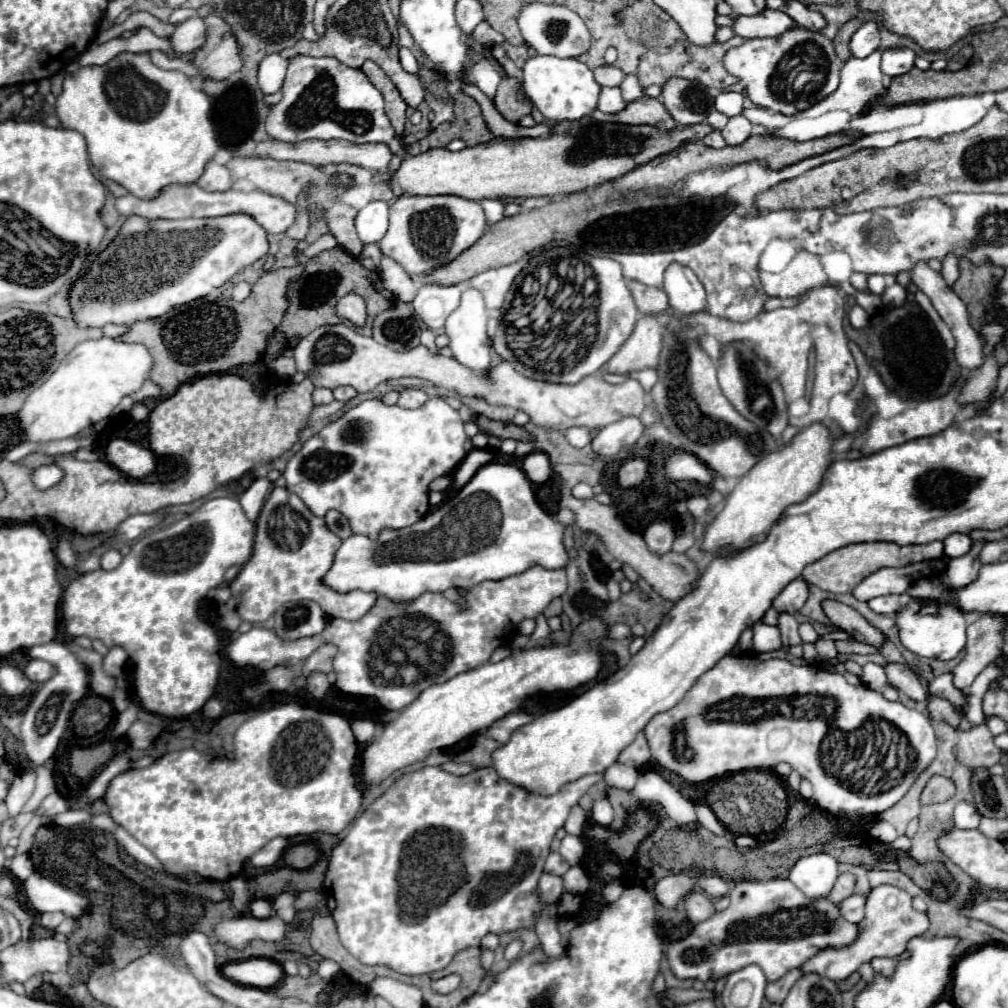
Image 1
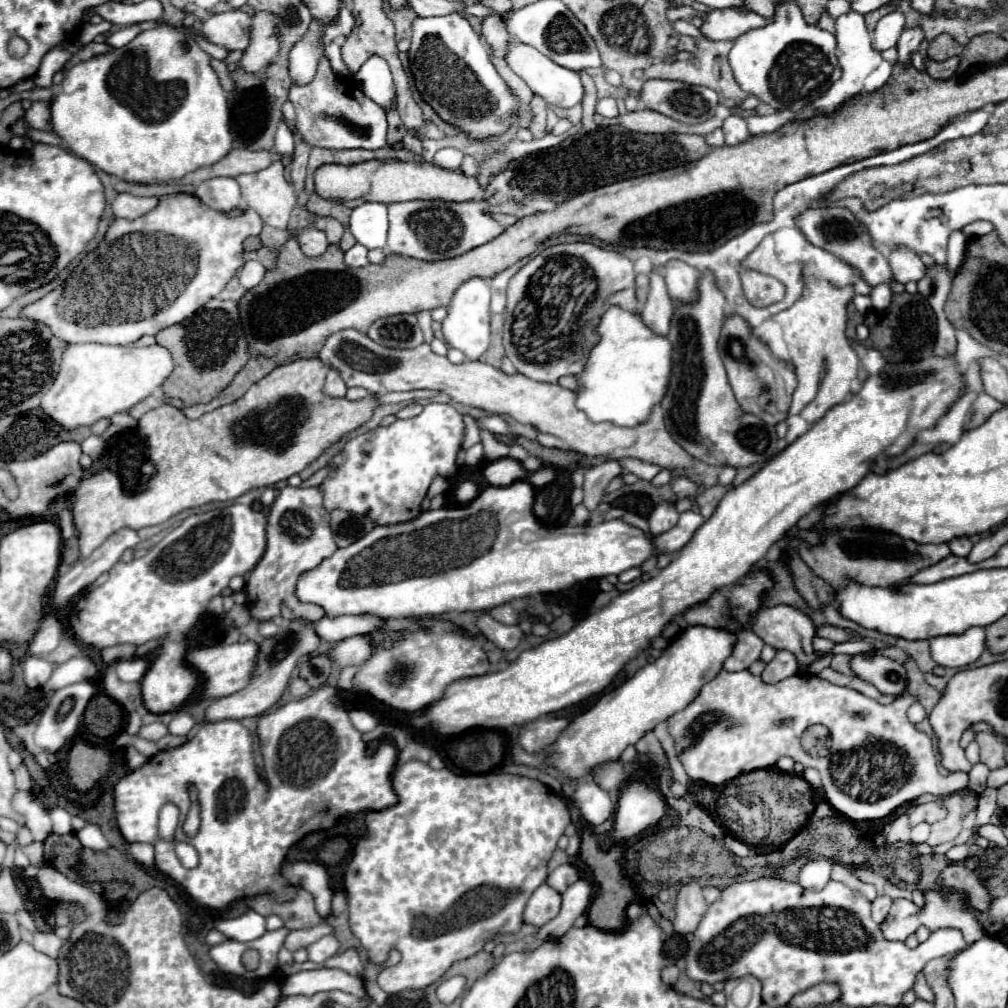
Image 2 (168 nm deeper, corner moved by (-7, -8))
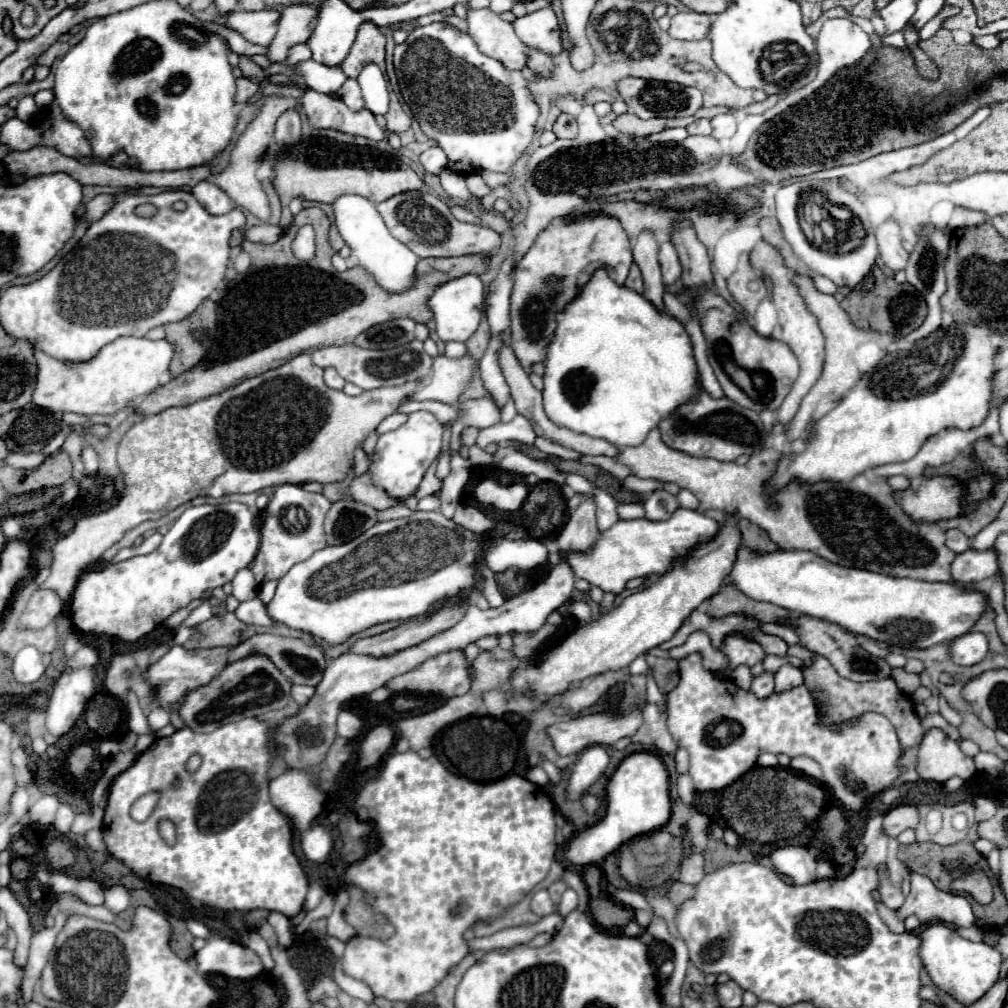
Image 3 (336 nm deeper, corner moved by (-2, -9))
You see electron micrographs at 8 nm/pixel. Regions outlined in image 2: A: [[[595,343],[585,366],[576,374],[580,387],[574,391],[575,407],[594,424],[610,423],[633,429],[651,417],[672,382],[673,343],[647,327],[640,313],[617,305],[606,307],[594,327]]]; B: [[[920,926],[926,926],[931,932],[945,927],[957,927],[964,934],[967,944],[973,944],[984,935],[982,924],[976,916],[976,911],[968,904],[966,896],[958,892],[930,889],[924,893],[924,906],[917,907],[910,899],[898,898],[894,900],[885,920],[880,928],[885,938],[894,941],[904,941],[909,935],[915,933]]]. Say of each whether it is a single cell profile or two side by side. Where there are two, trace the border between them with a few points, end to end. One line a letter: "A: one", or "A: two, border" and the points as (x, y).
A: one
B: one

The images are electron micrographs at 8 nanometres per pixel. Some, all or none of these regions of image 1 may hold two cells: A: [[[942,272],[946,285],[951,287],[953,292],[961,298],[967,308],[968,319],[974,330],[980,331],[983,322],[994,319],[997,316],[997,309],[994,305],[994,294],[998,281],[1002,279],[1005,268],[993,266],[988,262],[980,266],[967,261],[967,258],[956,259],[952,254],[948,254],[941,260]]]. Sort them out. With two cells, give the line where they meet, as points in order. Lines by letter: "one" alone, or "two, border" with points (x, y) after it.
A: two, border (958, 260), (958, 277), (952, 284), (952, 287)

